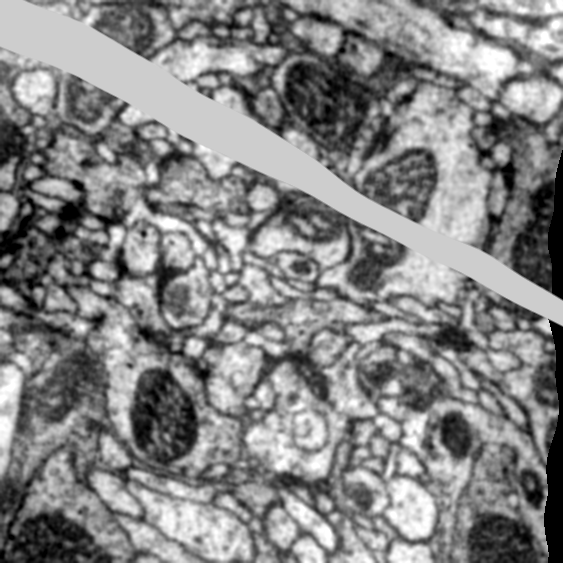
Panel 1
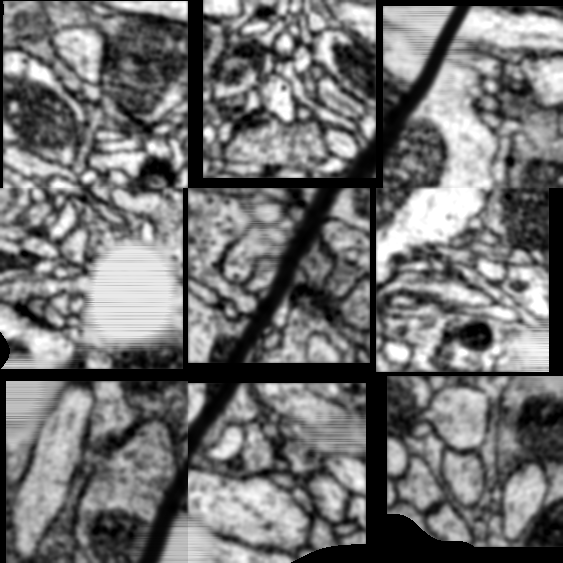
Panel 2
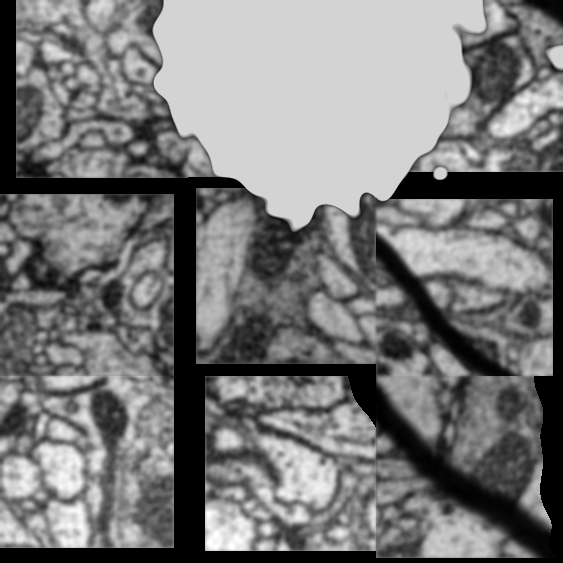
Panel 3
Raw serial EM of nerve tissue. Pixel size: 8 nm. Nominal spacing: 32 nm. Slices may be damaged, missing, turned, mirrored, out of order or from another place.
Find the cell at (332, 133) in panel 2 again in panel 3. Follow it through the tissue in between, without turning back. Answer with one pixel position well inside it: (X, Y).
(100, 10)

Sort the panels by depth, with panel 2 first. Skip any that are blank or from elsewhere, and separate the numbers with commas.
2, 1, 3

